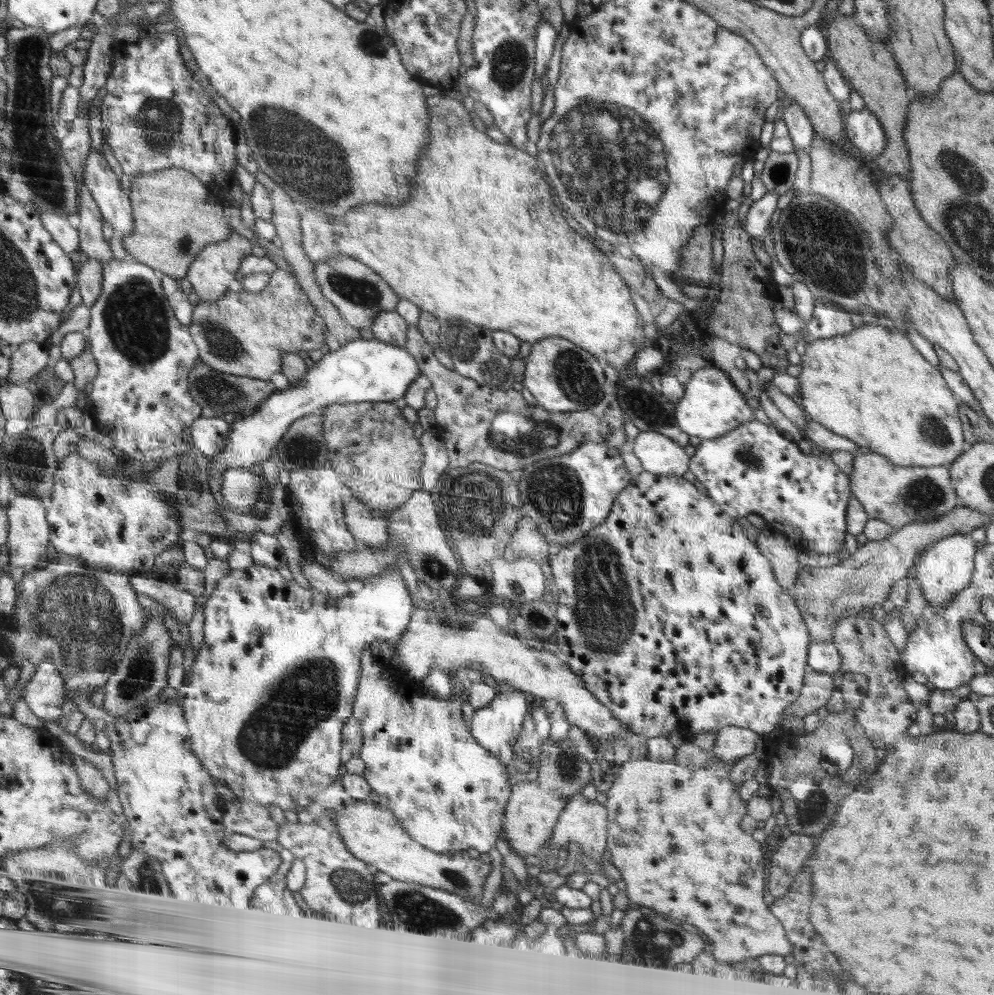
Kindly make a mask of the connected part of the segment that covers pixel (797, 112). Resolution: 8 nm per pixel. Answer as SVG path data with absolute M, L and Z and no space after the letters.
M792 102L788 108L781 110L779 118L788 125L795 150L809 152L810 144L815 137L812 123L797 102Z

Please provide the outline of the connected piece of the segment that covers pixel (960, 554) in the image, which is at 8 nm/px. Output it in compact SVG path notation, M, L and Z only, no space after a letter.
M968 533L954 534L934 543L920 554L916 562L916 579L922 588L925 600L935 612L944 609L958 591L968 587L974 572L976 542Z

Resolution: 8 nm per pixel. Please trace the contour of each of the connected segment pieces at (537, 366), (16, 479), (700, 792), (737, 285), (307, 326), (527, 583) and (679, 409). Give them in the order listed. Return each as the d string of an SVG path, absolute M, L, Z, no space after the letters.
M545 338L531 343L532 352L525 360L526 370L522 380L523 386L528 388L532 396L538 401L538 406L549 410L550 412L568 412L581 411L593 407L604 398L604 384L606 384L606 376L598 364L598 360L593 354L587 352L581 346L572 344L571 340L564 338Z
M60 424L42 425L28 428L23 434L16 434L6 442L6 466L10 472L10 480L16 486L16 492L22 494L36 494L49 503L56 489L56 472L60 468L61 460L56 456L56 438L64 430Z
M646 756L643 759L631 760L622 765L606 794L605 806L609 816L607 844L610 854L612 854L614 866L620 871L621 879L626 884L626 896L632 906L654 909L659 913L678 919L683 924L691 924L694 928L698 928L706 939L713 943L712 954L714 954L714 958L722 960L723 963L736 963L742 959L764 956L765 954L779 954L783 957L791 954L793 944L788 939L788 933L783 926L780 926L778 919L770 914L770 910L764 902L764 878L766 878L764 852L762 852L760 844L741 828L747 806L744 806L744 802L740 798L738 785L734 785L734 780L728 778L728 772L724 772L723 761L718 760L714 763L708 763L702 769L691 769L678 763L675 758L658 760Z
M742 226L726 228L722 232L724 254L720 284L723 289L708 317L707 327L714 336L754 352L761 358L762 366L769 368L772 374L780 373L784 372L789 361L788 353L779 341L780 327L776 324L774 315L771 315L774 300L768 296L766 288L766 284L772 279L771 271L756 259L750 240L748 232Z
M276 269L274 274L271 274L270 282L268 282L266 288L260 292L255 293L235 288L228 292L226 296L220 298L220 300L201 299L200 303L195 307L194 322L191 324L191 332L198 344L197 346L201 353L201 360L204 363L214 366L214 368L216 368L216 370L220 370L220 372L229 372L230 374L247 376L265 381L268 381L273 374L276 374L276 372L282 371L281 359L283 355L286 355L287 353L290 355L298 355L300 351L306 351L309 353L320 349L323 346L322 344L325 342L326 336L329 335L328 324L326 324L324 318L317 312L317 309L314 308L313 303L309 300L309 295L301 288L301 283L297 280L297 277L283 269Z
M503 555L494 558L491 563L491 570L492 583L488 591L501 599L509 598L524 604L524 602L532 602L532 600L542 598L549 591L549 583L546 582L540 566L528 556L517 558L517 560L512 560L512 562L507 562Z
M710 366L693 372L690 381L684 385L684 396L674 410L676 425L690 436L713 439L733 431L740 424L754 420L754 410L746 404L742 392L730 381L722 370Z

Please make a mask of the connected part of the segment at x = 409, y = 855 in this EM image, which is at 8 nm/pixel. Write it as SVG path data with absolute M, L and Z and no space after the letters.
M374 798L366 801L354 799L346 805L329 810L334 818L337 832L346 848L360 860L364 860L380 872L389 874L393 879L416 882L430 887L442 888L456 895L480 904L484 885L491 864L484 864L479 858L474 859L464 852L434 852L406 833L401 821L394 816L390 809L380 806Z

